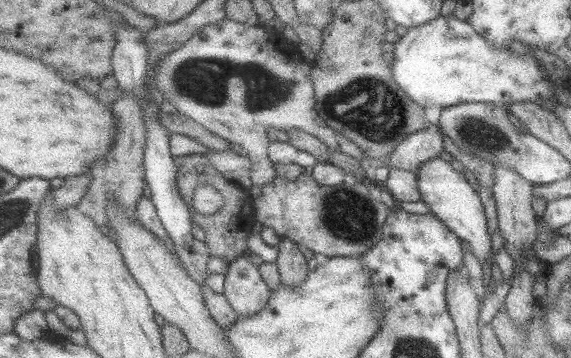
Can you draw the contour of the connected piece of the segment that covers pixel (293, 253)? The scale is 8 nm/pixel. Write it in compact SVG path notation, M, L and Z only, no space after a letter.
M280 238L279 260L277 262L281 281L284 287L294 288L304 285L307 276L312 272L308 268L308 258L298 248L298 243Z

